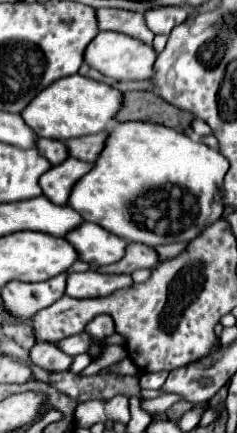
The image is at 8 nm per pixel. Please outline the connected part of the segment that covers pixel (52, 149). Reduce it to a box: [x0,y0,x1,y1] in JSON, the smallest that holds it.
[36,138,68,166]

